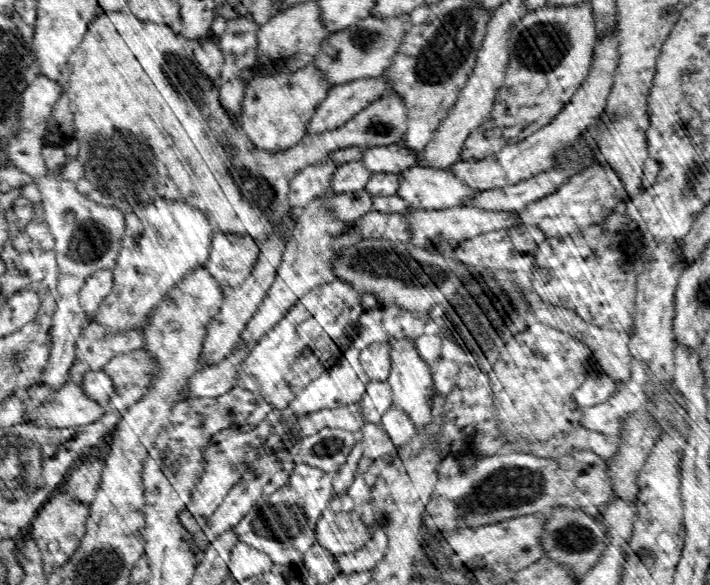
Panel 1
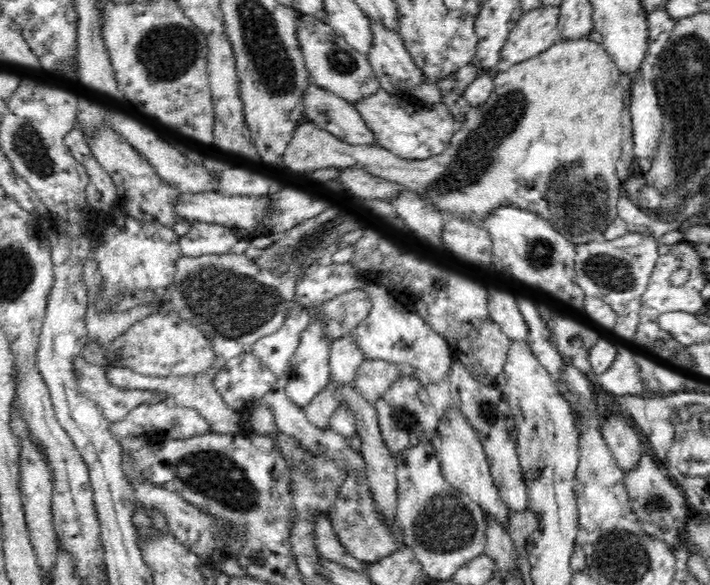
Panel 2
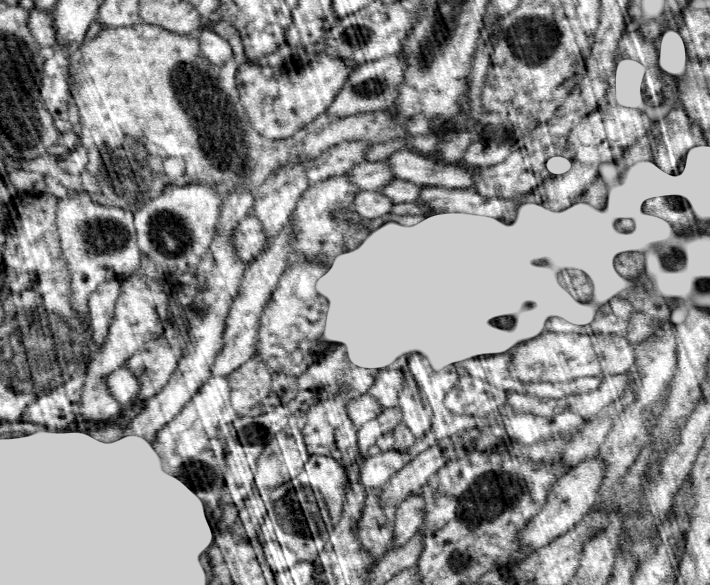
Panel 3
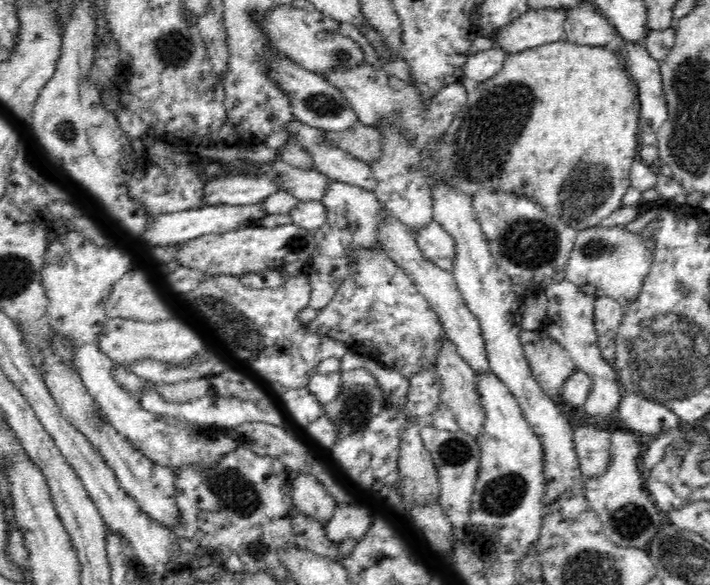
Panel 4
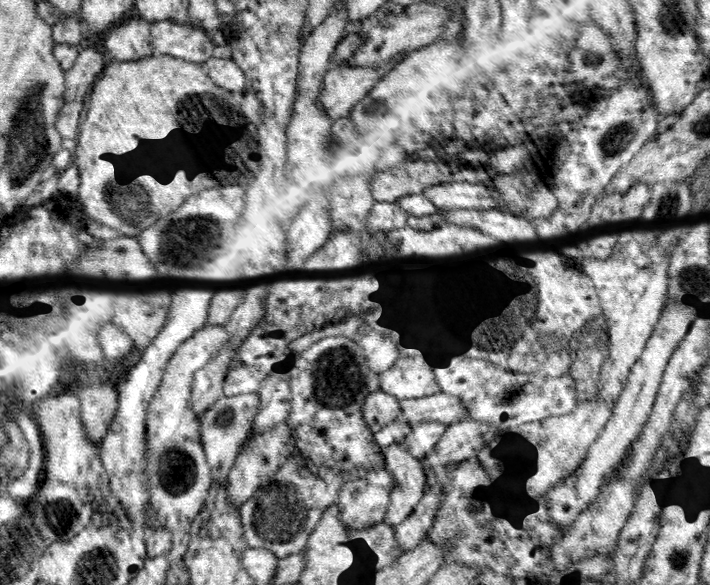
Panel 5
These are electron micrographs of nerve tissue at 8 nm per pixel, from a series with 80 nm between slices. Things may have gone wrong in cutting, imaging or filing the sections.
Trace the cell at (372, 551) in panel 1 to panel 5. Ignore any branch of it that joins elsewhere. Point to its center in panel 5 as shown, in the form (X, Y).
(407, 490)

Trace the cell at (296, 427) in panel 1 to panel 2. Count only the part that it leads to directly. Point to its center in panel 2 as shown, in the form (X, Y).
(375, 377)

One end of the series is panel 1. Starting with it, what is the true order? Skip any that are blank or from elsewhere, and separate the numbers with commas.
1, 2, 3, 4, 5

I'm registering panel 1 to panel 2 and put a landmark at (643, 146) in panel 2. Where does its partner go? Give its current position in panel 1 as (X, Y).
(49, 114)

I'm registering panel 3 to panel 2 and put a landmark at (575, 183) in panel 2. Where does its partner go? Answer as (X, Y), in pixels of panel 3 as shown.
(128, 148)

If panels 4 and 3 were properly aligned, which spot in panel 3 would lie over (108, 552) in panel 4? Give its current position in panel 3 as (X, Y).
(605, 565)

